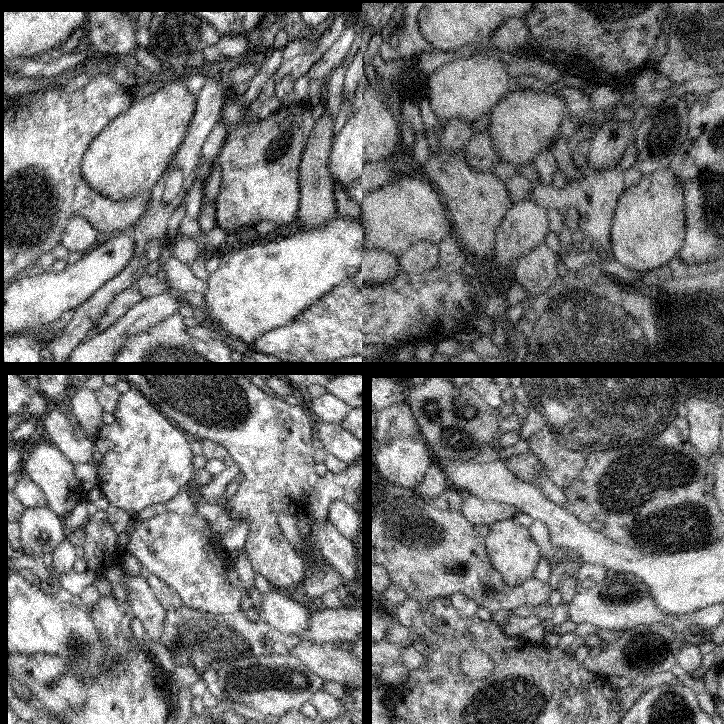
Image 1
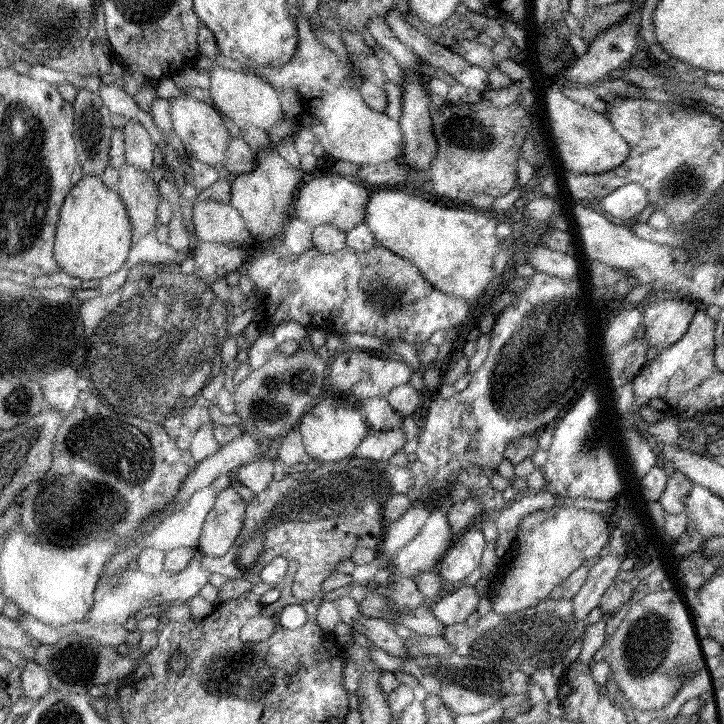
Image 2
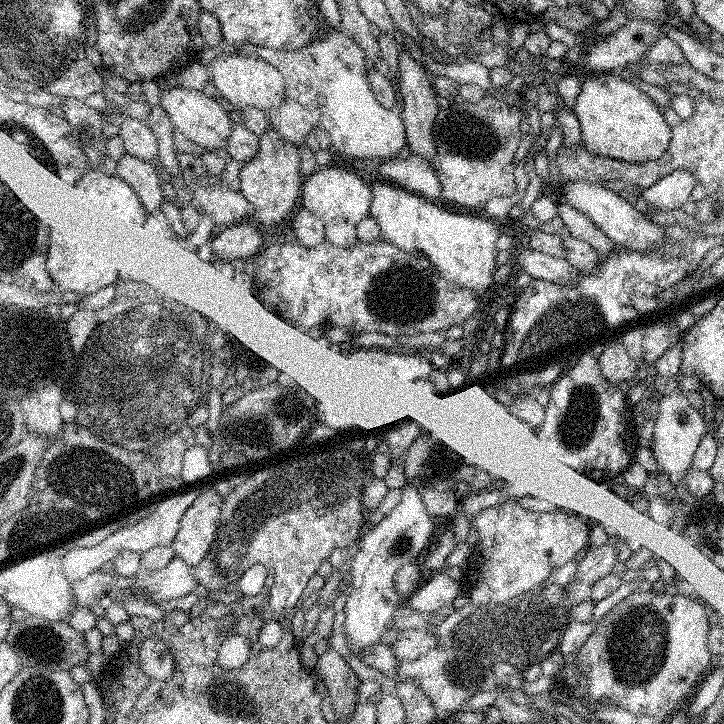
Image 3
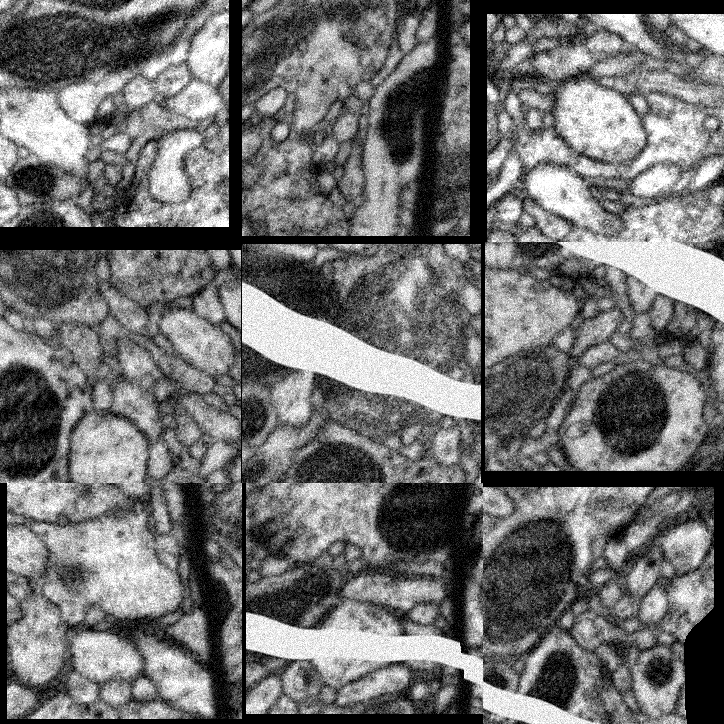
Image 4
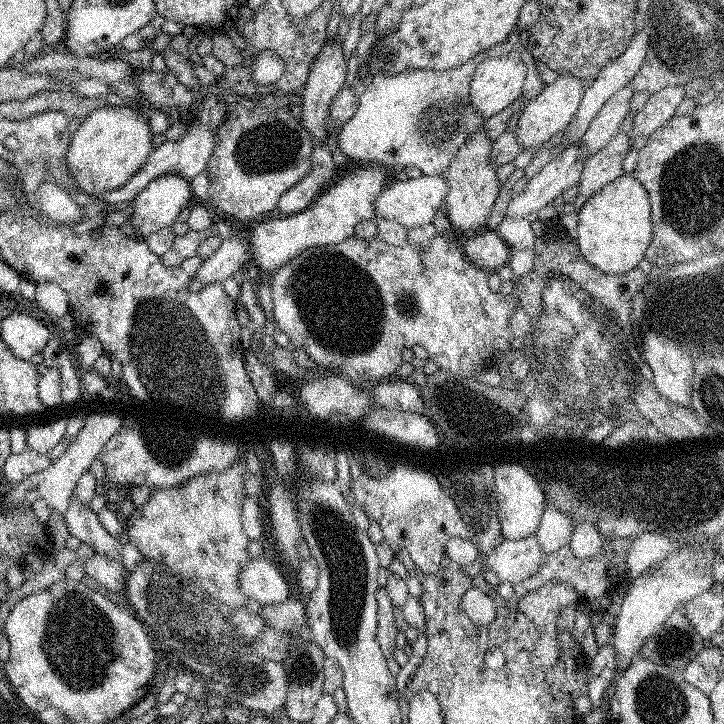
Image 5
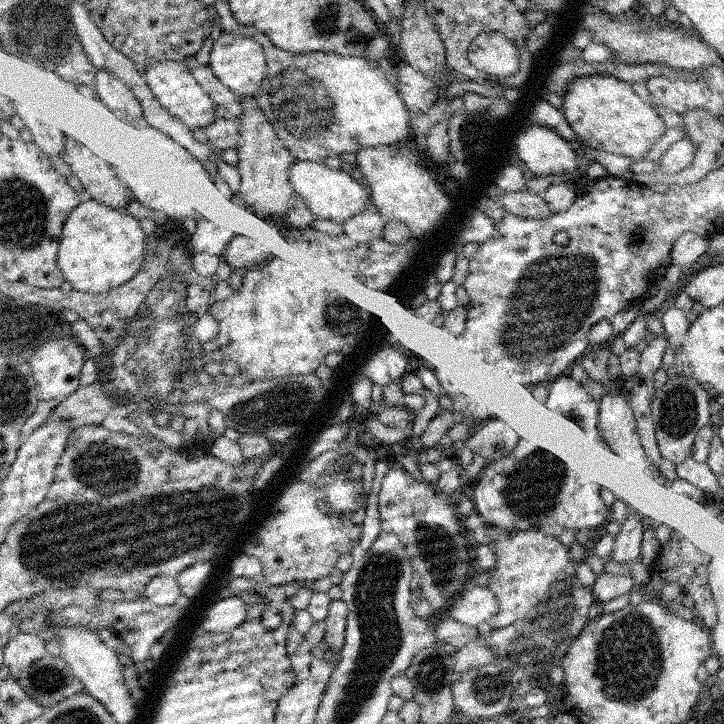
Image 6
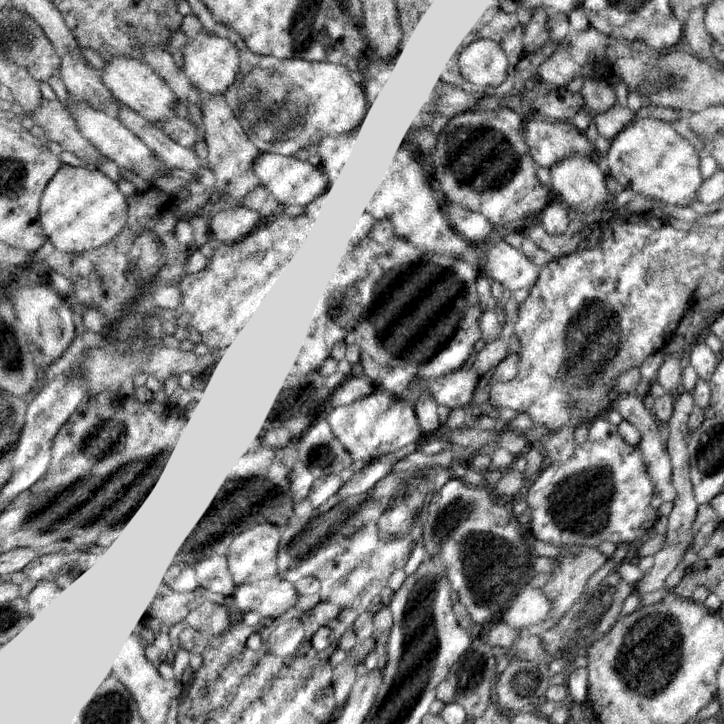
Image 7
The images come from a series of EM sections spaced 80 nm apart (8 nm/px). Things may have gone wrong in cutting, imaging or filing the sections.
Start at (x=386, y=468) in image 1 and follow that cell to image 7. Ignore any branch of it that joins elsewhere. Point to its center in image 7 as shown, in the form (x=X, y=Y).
(x=379, y=426)

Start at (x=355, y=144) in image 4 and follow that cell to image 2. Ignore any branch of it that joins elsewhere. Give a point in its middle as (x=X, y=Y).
(x=376, y=721)

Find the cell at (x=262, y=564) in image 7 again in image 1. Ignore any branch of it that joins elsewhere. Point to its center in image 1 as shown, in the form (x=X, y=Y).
(x=512, y=555)

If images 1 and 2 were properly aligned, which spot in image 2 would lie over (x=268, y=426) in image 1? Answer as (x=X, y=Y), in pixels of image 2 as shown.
(x=468, y=426)

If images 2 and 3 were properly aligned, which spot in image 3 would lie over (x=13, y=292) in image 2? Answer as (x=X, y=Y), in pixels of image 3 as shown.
(x=1, y=304)

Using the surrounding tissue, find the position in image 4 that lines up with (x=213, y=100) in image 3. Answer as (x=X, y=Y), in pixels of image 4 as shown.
(x=222, y=332)

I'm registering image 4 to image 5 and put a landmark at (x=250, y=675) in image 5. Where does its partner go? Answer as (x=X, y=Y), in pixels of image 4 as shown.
(x=447, y=204)

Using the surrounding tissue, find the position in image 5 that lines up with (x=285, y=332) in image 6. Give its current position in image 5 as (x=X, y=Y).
(x=457, y=330)

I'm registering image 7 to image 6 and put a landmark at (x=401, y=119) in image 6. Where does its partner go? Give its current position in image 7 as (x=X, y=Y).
(x=359, y=111)

